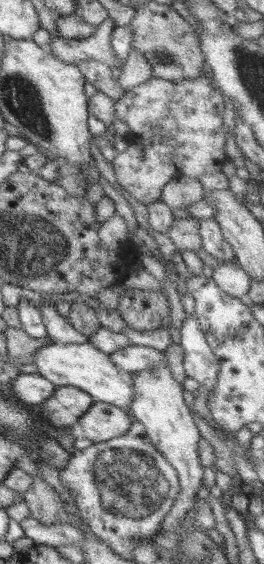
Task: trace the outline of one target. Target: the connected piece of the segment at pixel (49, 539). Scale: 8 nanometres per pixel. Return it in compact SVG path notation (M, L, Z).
M32 516L19 522L24 537L32 539L37 544L55 548L62 544L81 545L84 533L74 524L56 523L44 524Z

